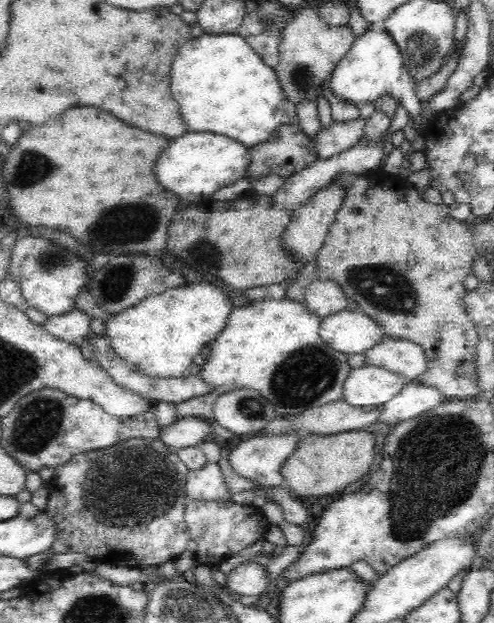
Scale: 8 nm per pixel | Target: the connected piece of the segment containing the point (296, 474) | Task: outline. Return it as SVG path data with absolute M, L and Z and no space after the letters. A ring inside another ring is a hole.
M364 429L339 434L305 435L285 459L280 472L285 486L295 496L309 498L331 495L363 478L375 460L375 437Z

